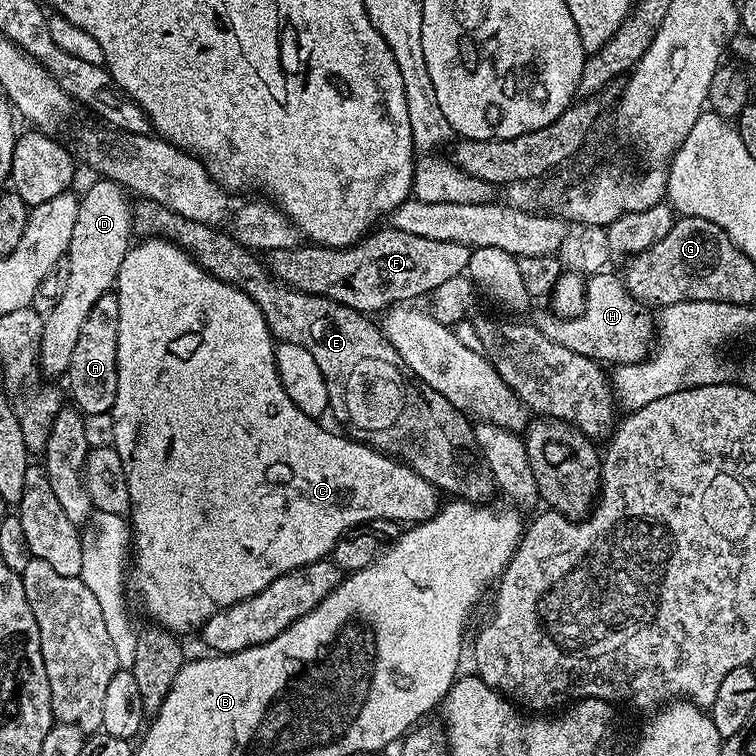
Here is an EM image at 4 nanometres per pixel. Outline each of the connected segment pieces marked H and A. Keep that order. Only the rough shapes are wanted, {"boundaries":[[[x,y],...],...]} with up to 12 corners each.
{"boundaries":[[[612,270],[589,275],[585,308],[534,320],[605,365],[640,363],[653,313]],[[118,298],[94,302],[66,373],[85,417],[118,390]]]}

